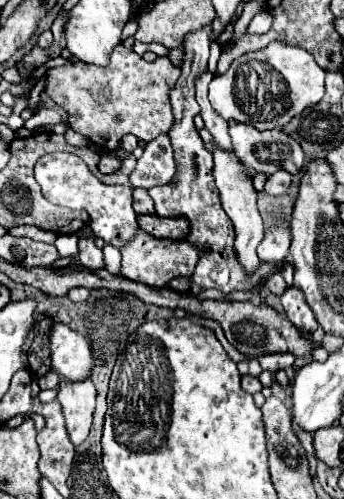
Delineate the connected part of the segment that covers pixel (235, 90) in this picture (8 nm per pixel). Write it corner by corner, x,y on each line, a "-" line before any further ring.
272,42
264,50
236,58
224,74
214,76
210,82
210,102
226,122
232,118
242,124
252,124
258,130
284,128
304,108
322,100
324,76
326,72
306,50

